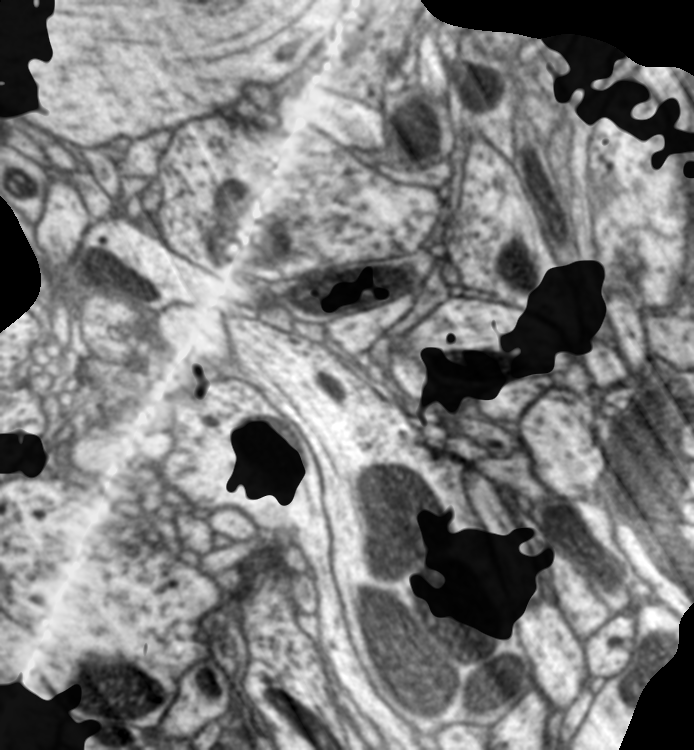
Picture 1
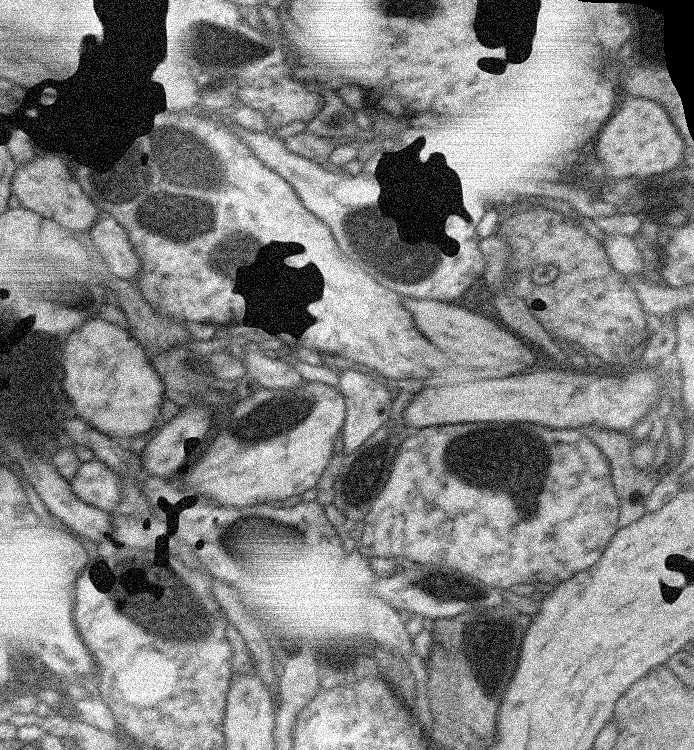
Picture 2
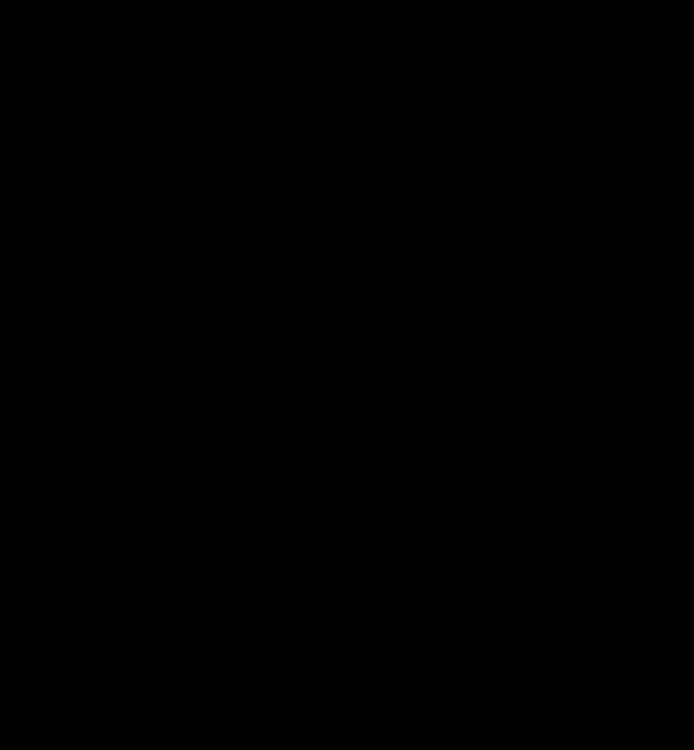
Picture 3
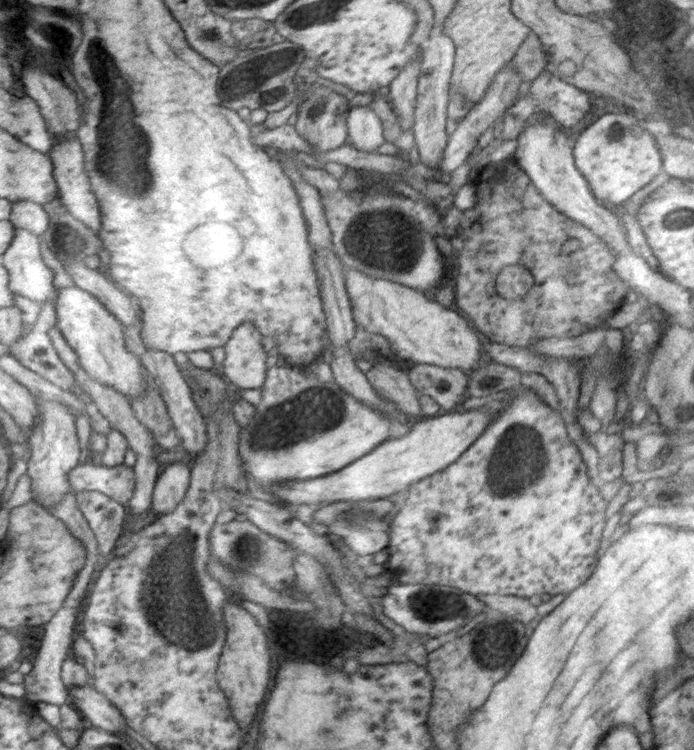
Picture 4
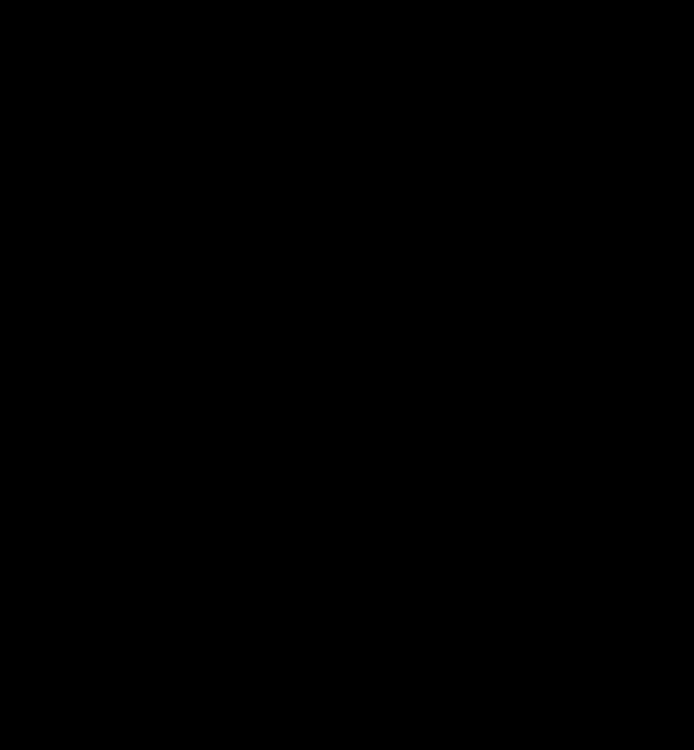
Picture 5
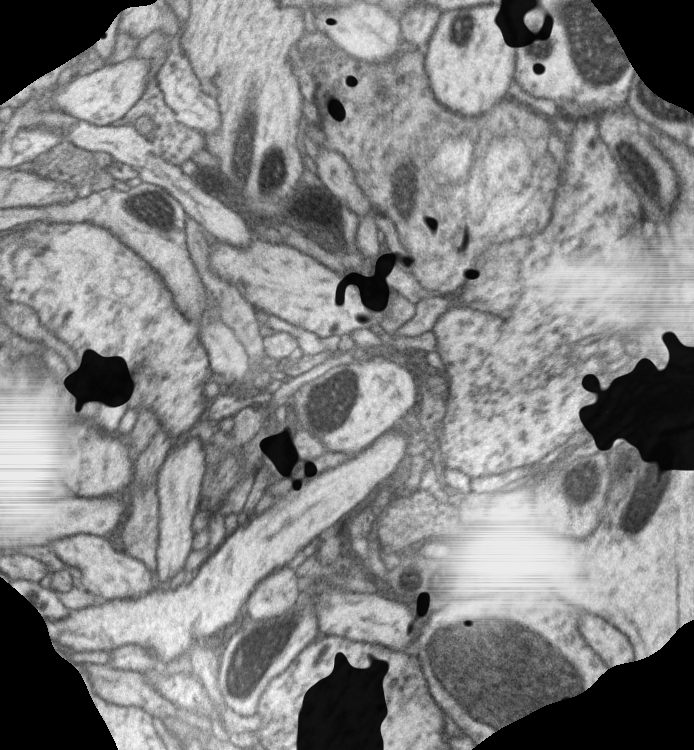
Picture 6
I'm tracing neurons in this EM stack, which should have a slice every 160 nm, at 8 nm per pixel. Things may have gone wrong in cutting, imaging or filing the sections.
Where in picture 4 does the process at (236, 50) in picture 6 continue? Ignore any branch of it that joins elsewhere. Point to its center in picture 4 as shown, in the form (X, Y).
(486, 33)

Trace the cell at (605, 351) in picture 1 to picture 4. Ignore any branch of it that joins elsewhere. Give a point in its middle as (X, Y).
(120, 482)

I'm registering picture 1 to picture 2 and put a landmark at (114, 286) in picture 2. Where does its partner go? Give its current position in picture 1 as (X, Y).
(538, 543)

